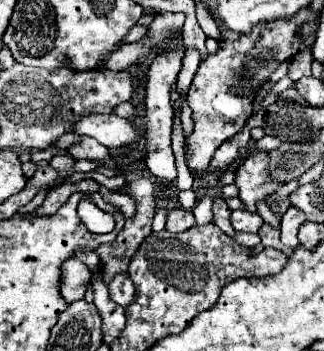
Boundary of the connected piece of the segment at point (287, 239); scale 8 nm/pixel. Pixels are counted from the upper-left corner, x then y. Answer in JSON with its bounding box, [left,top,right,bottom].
[280,206,306,248]

